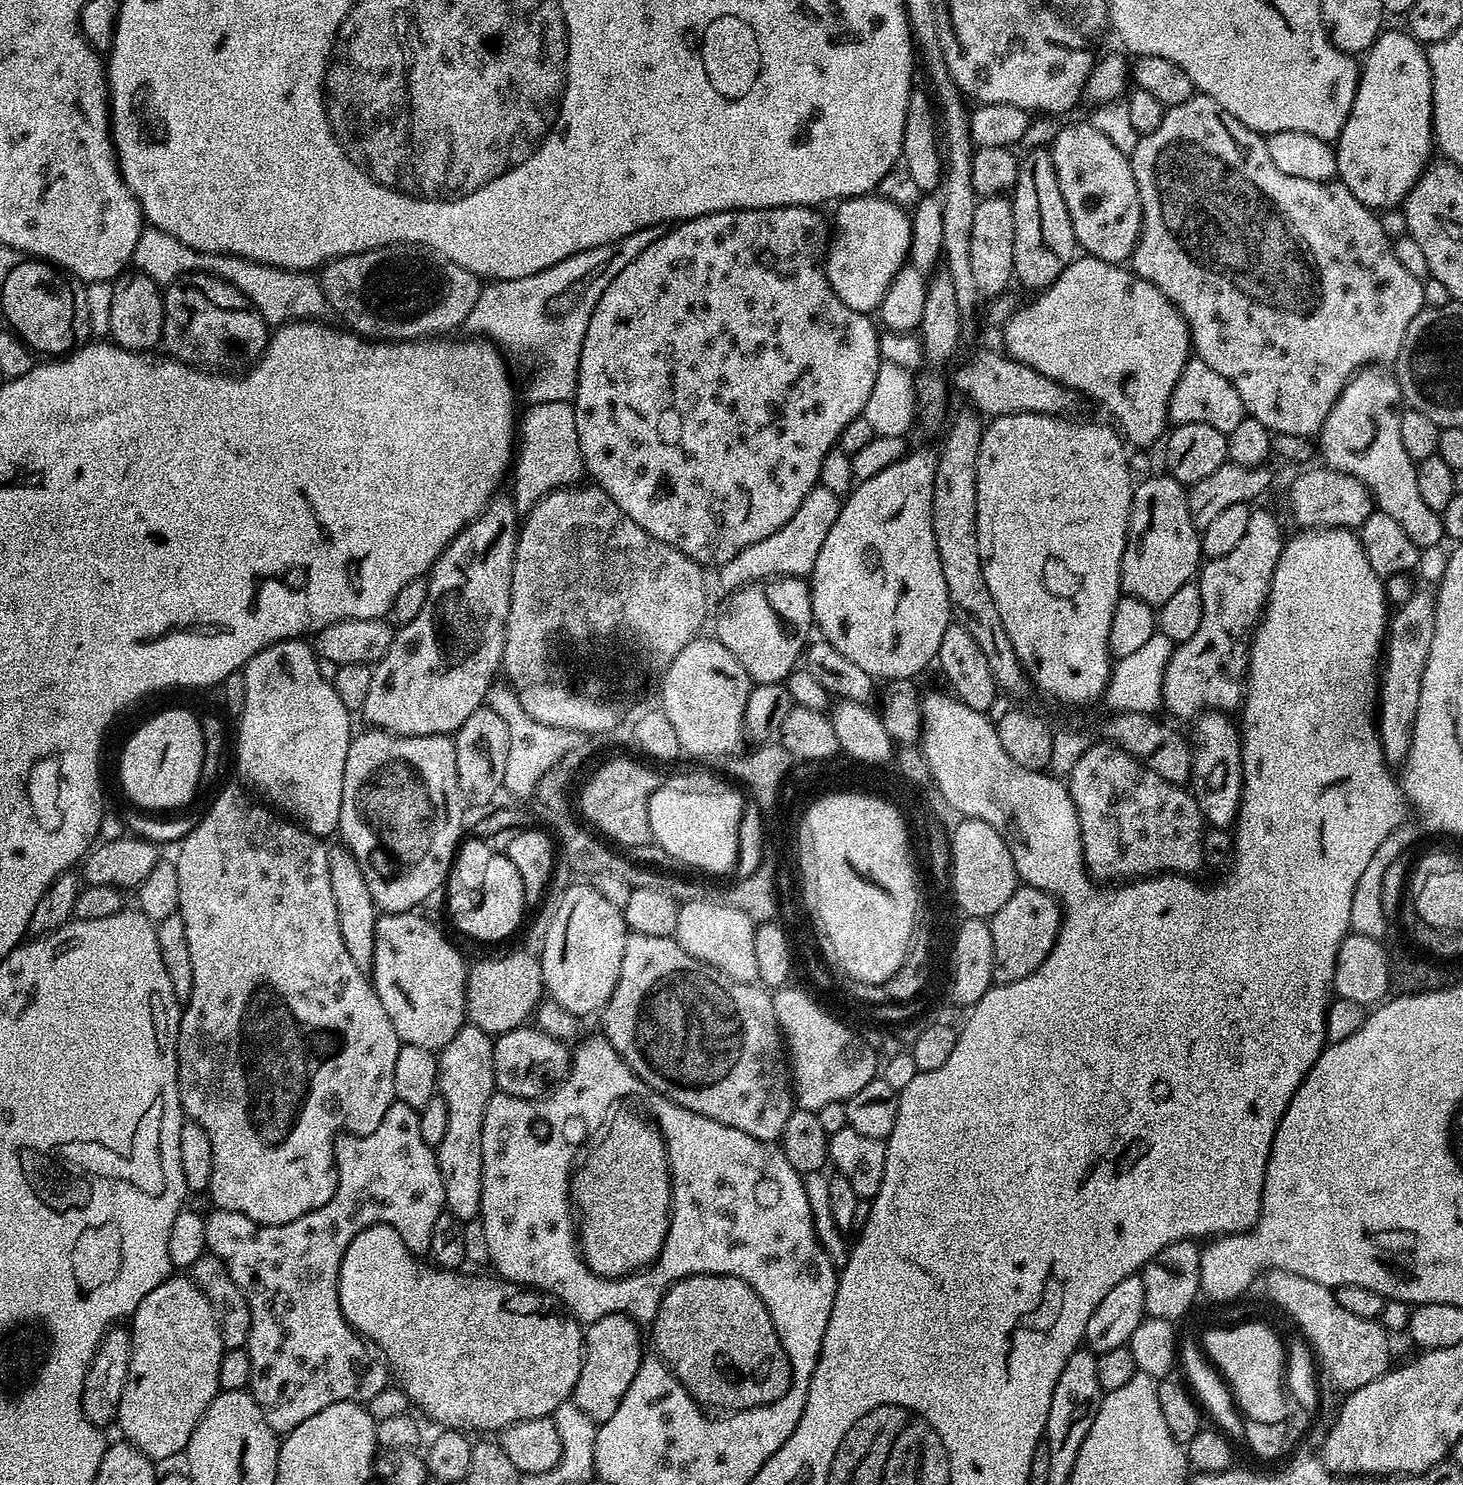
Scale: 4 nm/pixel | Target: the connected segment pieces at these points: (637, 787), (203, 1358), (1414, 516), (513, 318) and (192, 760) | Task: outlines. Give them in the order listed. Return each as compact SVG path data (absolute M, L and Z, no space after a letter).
M614 758L604 763L583 786L580 802L578 798L578 810L589 821L586 822L595 831L600 830L605 839L614 840L626 848L642 848L654 842L649 800L664 780L650 768L651 765L644 764L632 758Z
M172 1274L158 1286L154 1286L154 1290L150 1290L150 1294L146 1294L146 1298L142 1298L142 1302L138 1302L138 1306L132 1311L130 1317L130 1331L132 1334L130 1370L126 1374L126 1386L122 1390L122 1402L118 1406L118 1414L116 1415L118 1428L124 1431L123 1439L127 1443L134 1445L149 1460L153 1462L168 1460L171 1456L178 1455L179 1452L181 1455L187 1449L190 1434L194 1434L194 1426L198 1426L202 1414L208 1409L217 1392L221 1391L220 1383L218 1382L218 1366L222 1362L226 1349L220 1337L216 1315L206 1298L206 1294L202 1294L202 1290L198 1290L198 1286L193 1280L184 1274Z
M1387 367L1361 368L1340 391L1340 397L1337 398L1323 428L1318 433L1318 452L1321 457L1324 455L1323 463L1327 467L1335 468L1337 472L1345 472L1361 480L1371 490L1375 507L1381 512L1390 514L1390 518L1394 518L1394 522L1398 522L1398 526L1406 530L1414 546L1418 546L1421 550L1428 550L1439 540L1445 539L1444 518L1441 513L1430 510L1430 506L1426 506L1421 492L1418 491L1417 461L1412 460L1410 454L1406 454L1406 446L1402 446L1400 412L1396 408L1396 403L1401 403L1402 400L1400 383L1389 369L1387 372L1384 368Z
M661 225L643 228L640 231L635 231L634 234L627 235L626 238L616 239L612 243L603 243L602 246L591 247L590 250L579 251L578 254L571 255L570 258L563 259L562 262L555 263L554 266L547 267L546 270L539 271L538 274L526 275L526 277L518 279L491 281L481 289L478 301L474 304L474 309L465 320L465 329L468 328L471 331L469 332L471 335L481 336L491 340L501 349L504 349L510 356L511 354L520 356L530 364L532 368L530 378L524 392L522 390L523 399L525 396L529 405L558 401L572 402L577 392L578 366L581 365L582 343L585 341L586 329L589 325L589 318L592 317L594 306L597 305L598 299L605 292L606 287L610 286L610 282L612 282L630 262L638 258L638 255L642 254L643 250L646 250L648 246L652 246L658 238L663 236L663 233L664 230Z
M168 708L152 716L128 741L120 752L120 784L124 792L140 810L180 810L183 804L197 799L204 761L204 732L200 728L197 714L184 708Z

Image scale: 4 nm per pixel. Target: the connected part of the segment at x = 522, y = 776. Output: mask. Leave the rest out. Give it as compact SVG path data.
M502 680L493 681L493 684L487 688L483 705L494 710L507 725L509 750L503 789L518 798L528 797L529 799L535 793L542 776L550 768L554 767L568 752L584 750L587 747L587 740L590 740L589 735L582 731L546 726L537 719L531 718L521 704L519 693Z

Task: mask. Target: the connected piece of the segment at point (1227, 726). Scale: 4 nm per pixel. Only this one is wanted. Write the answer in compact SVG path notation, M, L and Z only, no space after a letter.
M1205 711L1195 717L1190 735L1190 791L1197 800L1198 810L1211 827L1231 829L1240 813L1240 796L1244 793L1244 775L1240 757L1240 732L1229 717L1220 711Z

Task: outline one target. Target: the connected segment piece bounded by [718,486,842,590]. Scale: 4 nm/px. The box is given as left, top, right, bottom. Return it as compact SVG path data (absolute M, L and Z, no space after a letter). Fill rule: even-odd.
M821 486L812 488L802 506L794 510L794 518L790 518L782 530L774 530L770 538L762 538L762 542L746 546L742 554L734 554L730 562L719 565L721 586L727 590L739 590L747 584L757 584L760 580L771 580L777 576L811 577L814 562L818 562L818 550L822 550L822 542L826 542L826 534L830 534L830 526L834 526L834 518L838 518L841 503L841 497L830 490Z

